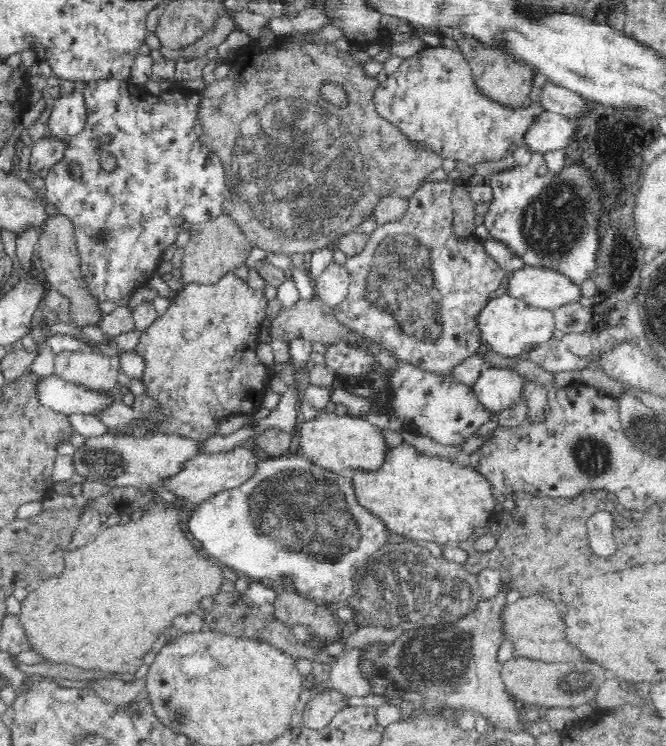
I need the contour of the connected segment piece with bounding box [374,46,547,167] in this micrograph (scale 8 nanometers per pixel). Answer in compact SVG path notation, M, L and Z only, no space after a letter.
M426 46L413 57L403 60L399 69L390 74L376 90L374 101L375 110L392 125L398 126L412 142L426 144L442 155L442 158L451 157L471 167L488 160L500 160L514 144L523 145L525 135L547 112L539 100L520 107L510 107L486 97L476 86L472 68L463 53L443 46Z

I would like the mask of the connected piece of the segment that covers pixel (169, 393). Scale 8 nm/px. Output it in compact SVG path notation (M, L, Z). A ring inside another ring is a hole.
M234 272L226 273L219 281L209 285L186 283L174 293L167 302L168 308L141 331L135 348L146 363L141 378L146 386L145 393L158 402L158 411L168 417L166 424L158 426L144 422L147 430L206 440L216 434L215 422L221 416L254 414L260 408L264 392L270 385L270 368L262 364L257 356L257 334L261 320L265 318L266 302L262 290L252 289L246 279L240 279Z

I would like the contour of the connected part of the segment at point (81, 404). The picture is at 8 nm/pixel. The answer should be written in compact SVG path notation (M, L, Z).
M56 374L42 377L38 388L41 390L38 397L42 404L50 407L61 417L70 416L70 414L98 417L122 398L118 389L110 393L90 389L84 385L66 381Z

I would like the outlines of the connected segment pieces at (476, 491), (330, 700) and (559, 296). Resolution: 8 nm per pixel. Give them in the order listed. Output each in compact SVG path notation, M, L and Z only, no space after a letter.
M404 442L398 446L387 447L380 468L373 471L358 469L352 479L360 505L380 517L390 532L440 546L462 542L474 532L474 528L483 526L492 516L492 510L498 508L492 483L479 470L472 468L470 464L466 466L454 464L447 457L438 455L430 457Z
M335 690L324 692L324 694L315 692L305 704L302 726L314 730L328 726L336 711L348 704L348 698L345 694Z
M524 265L510 274L508 293L532 306L553 310L582 300L582 287L559 270Z

